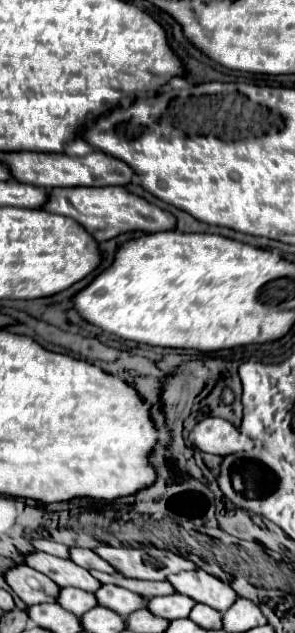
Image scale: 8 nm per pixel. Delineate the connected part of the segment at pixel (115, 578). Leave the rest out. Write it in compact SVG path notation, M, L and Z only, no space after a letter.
M90 570L90 573L98 579L102 584L111 583L113 585L119 585L119 587L125 587L145 599L151 599L151 597L157 597L157 595L171 595L175 593L171 589L171 585L167 585L167 581L135 581L135 579L123 579L123 576L118 573L112 575L103 573L97 570Z

